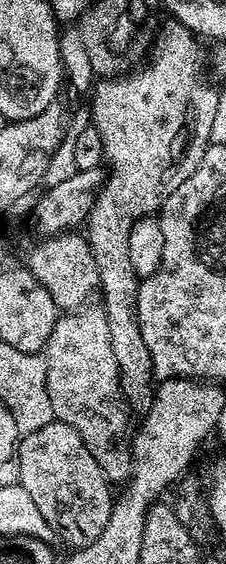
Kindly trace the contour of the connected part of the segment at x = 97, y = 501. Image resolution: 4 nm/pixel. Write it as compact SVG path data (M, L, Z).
M46 422L37 432L29 432L25 440L21 440L19 445L19 485L29 492L29 497L37 503L37 508L41 511L41 516L49 520L52 531L59 534L68 542L68 547L78 548L93 544L97 536L101 536L101 531L109 521L109 512L113 501L113 486L107 481L103 474L101 464L85 448L81 436L77 436L77 431L69 428L69 424L64 422Z

